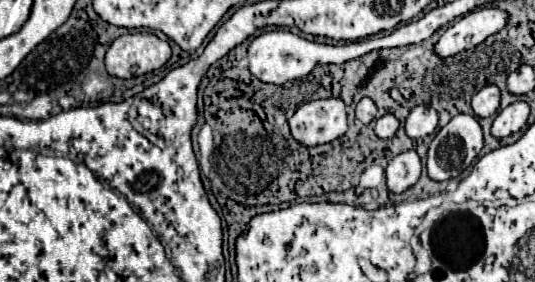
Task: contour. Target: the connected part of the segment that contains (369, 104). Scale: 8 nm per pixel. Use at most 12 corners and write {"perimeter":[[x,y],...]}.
{"perimeter":[[369,97],[357,103],[357,119],[369,125],[377,107]]}

